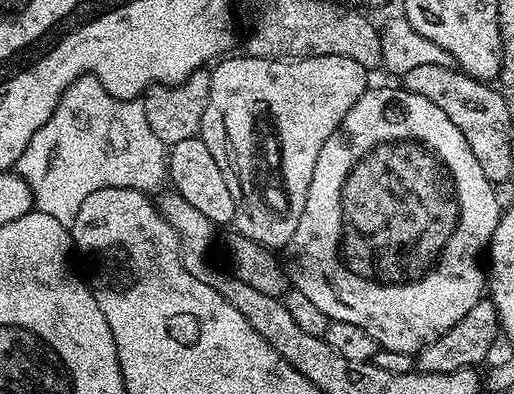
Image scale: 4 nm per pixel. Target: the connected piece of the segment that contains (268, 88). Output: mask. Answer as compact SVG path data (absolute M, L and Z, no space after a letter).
M331 50L326 51L324 56L303 56L300 58L257 58L244 54L232 56L218 59L212 65L209 73L211 78L211 98L207 98L207 110L203 110L203 122L201 123L199 139L205 143L207 150L211 150L211 155L215 157L215 162L227 182L227 190L231 190L231 199L235 201L232 227L240 235L251 238L263 246L281 250L284 249L285 243L291 238L291 234L295 232L295 226L299 222L299 214L303 210L303 202L311 184L311 174L315 170L319 150L323 150L323 142L327 142L327 138L331 138L333 131L341 127L347 110L351 110L351 106L365 92L367 70L363 66L359 66L359 62L355 62L355 58L343 58Z

